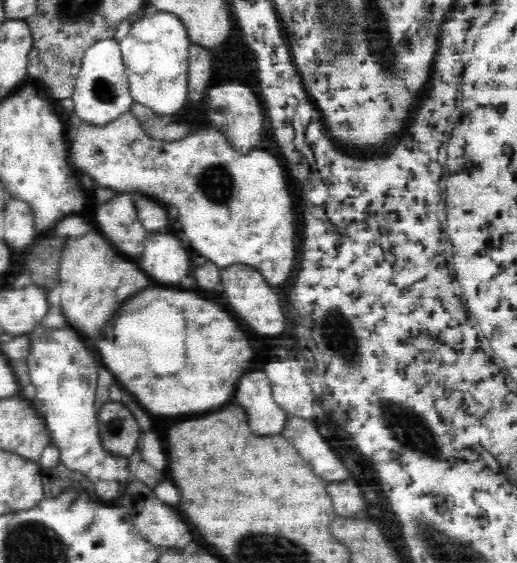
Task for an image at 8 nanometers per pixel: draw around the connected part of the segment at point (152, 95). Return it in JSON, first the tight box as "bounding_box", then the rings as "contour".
{"bounding_box":[119,12,190,119],"contour":[[[156,12],[131,24],[128,34],[119,42],[129,80],[133,102],[154,114],[170,119],[189,101],[188,67],[190,40],[186,25],[173,12]]]}

